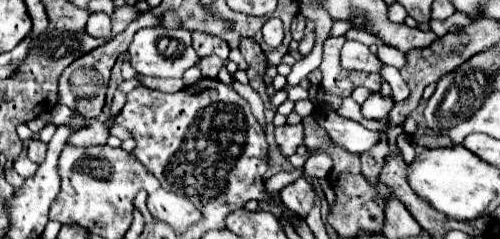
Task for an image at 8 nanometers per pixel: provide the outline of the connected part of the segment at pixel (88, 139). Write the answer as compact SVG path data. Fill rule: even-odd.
M91 119L91 125L75 131L73 137L69 137L69 143L75 147L91 147L91 145L105 145L107 139L109 139L109 127L99 119Z

